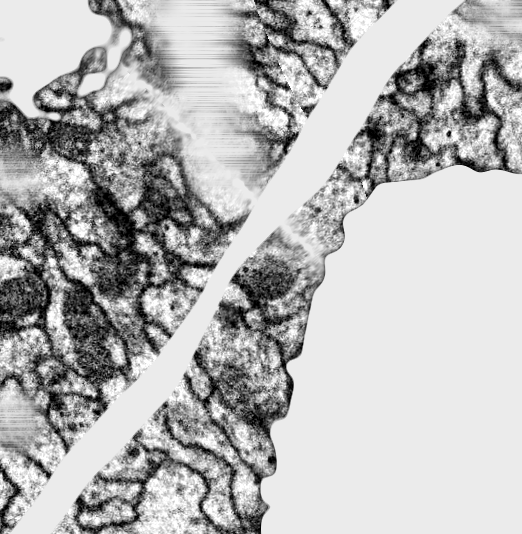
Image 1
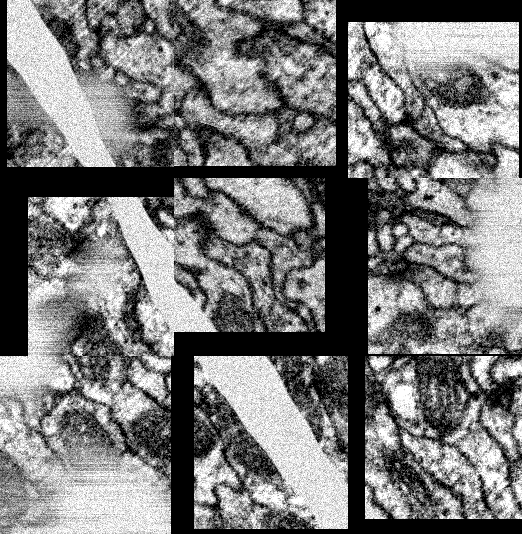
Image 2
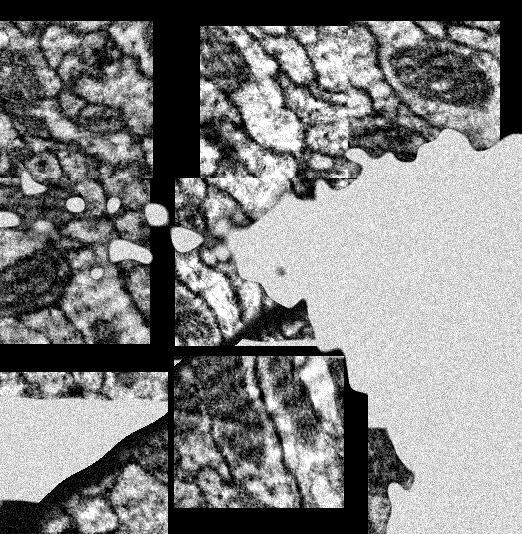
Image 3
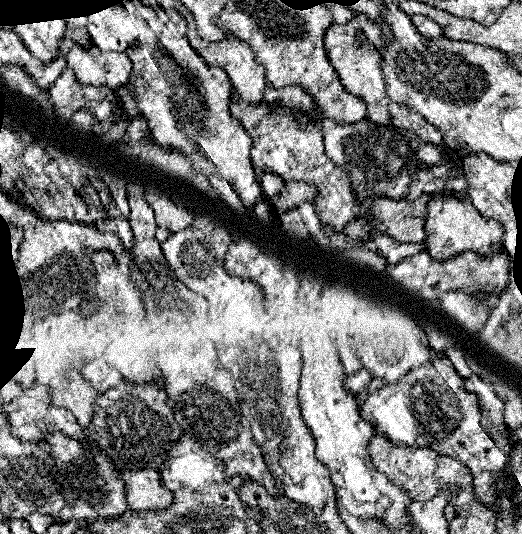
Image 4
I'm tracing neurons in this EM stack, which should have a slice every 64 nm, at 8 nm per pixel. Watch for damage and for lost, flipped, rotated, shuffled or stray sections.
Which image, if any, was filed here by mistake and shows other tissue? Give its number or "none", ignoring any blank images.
none

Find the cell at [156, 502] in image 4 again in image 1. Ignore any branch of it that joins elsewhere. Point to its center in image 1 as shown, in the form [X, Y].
[117, 512]

